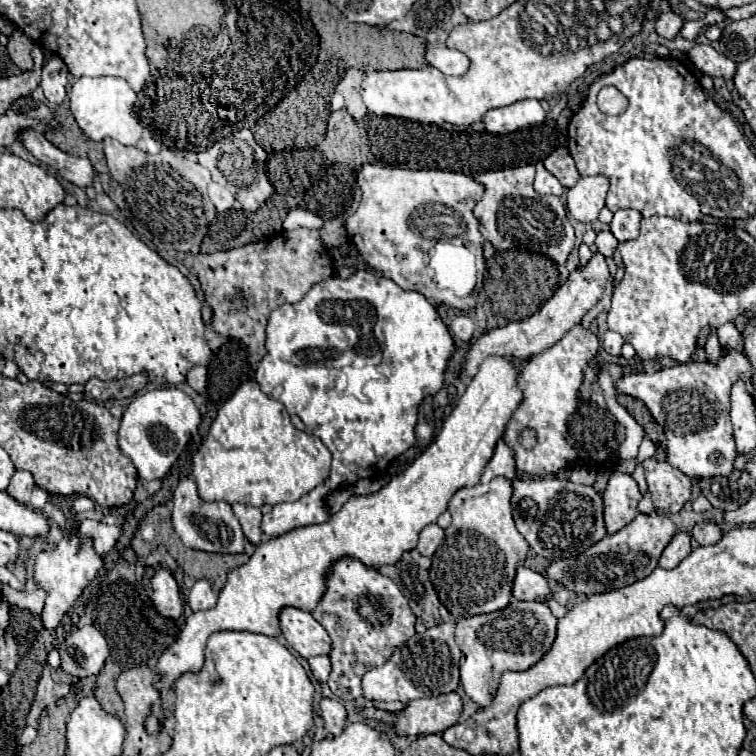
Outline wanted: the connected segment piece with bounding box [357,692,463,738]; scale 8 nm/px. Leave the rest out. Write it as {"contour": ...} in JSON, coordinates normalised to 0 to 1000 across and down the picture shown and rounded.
{"contour":[[[597,915],[597,918],[581,918],[581,921],[570,921],[570,923],[557,923],[557,926],[546,926],[541,929],[530,942],[515,942],[515,939],[501,939],[501,937],[493,937],[493,934],[480,934],[475,937],[472,942],[480,947],[480,950],[496,950],[496,952],[504,952],[509,958],[515,958],[520,963],[520,968],[525,974],[567,974],[567,971],[583,971],[589,968],[591,963],[602,960],[607,947],[610,947],[610,939],[612,939],[612,931],[610,931],[610,923],[604,915]]]}

